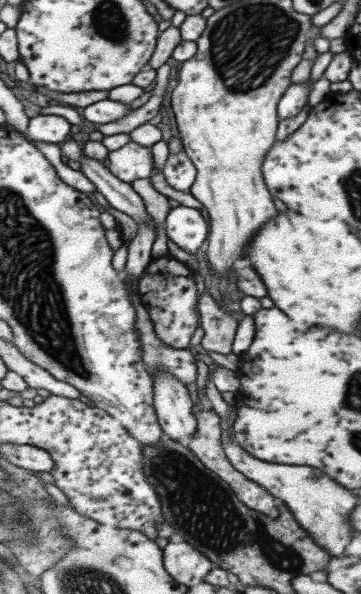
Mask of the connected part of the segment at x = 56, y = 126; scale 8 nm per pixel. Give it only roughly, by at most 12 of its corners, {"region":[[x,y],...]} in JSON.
{"region":[[53,114],[28,118],[26,137],[42,143],[69,138],[66,119]]}

